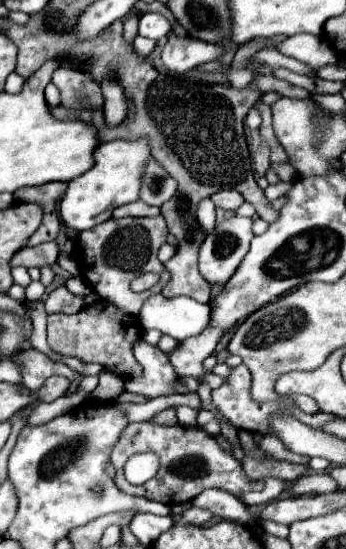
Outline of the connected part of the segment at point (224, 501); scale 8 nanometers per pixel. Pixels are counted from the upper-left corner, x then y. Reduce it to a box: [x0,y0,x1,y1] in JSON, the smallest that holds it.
[193,488,255,524]

